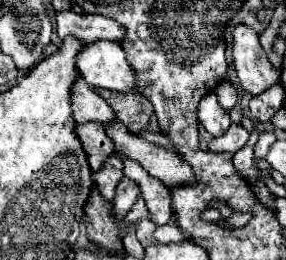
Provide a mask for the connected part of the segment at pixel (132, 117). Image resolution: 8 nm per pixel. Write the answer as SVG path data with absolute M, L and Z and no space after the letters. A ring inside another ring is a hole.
M97 88L97 94L115 110L117 120L123 122L131 134L141 134L153 116L153 104L139 92L121 94Z

